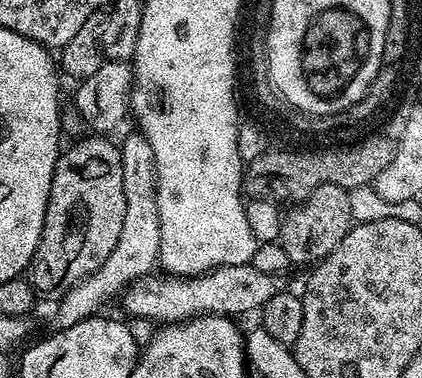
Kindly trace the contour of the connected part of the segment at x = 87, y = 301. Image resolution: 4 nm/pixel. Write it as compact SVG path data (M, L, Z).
M133 132L120 146L122 156L122 188L126 192L126 216L122 219L122 233L106 264L77 286L71 286L59 299L53 327L65 330L84 318L99 315L112 297L119 295L134 280L153 273L160 261L160 225L158 224L158 196L156 195L156 165L154 152L143 134Z

